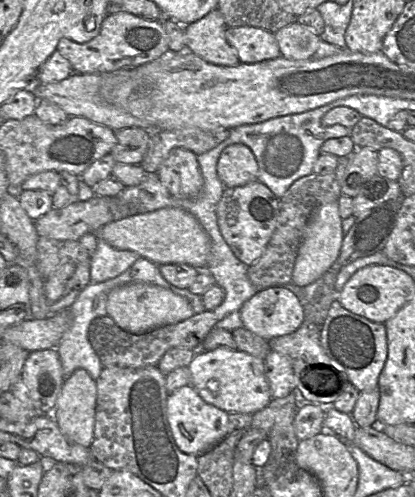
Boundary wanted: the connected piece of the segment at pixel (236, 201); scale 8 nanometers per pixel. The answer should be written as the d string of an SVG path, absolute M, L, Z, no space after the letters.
M258 180L225 188L216 210L218 227L234 255L245 265L251 266L264 253L277 225L279 204L280 199Z

